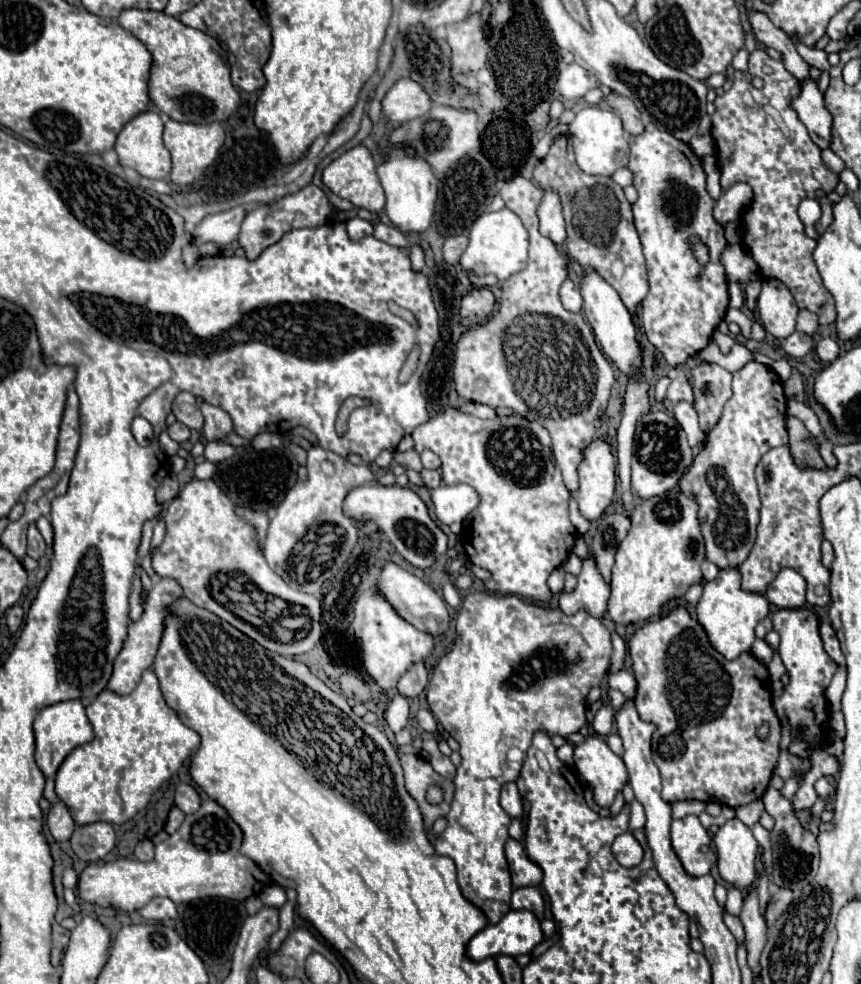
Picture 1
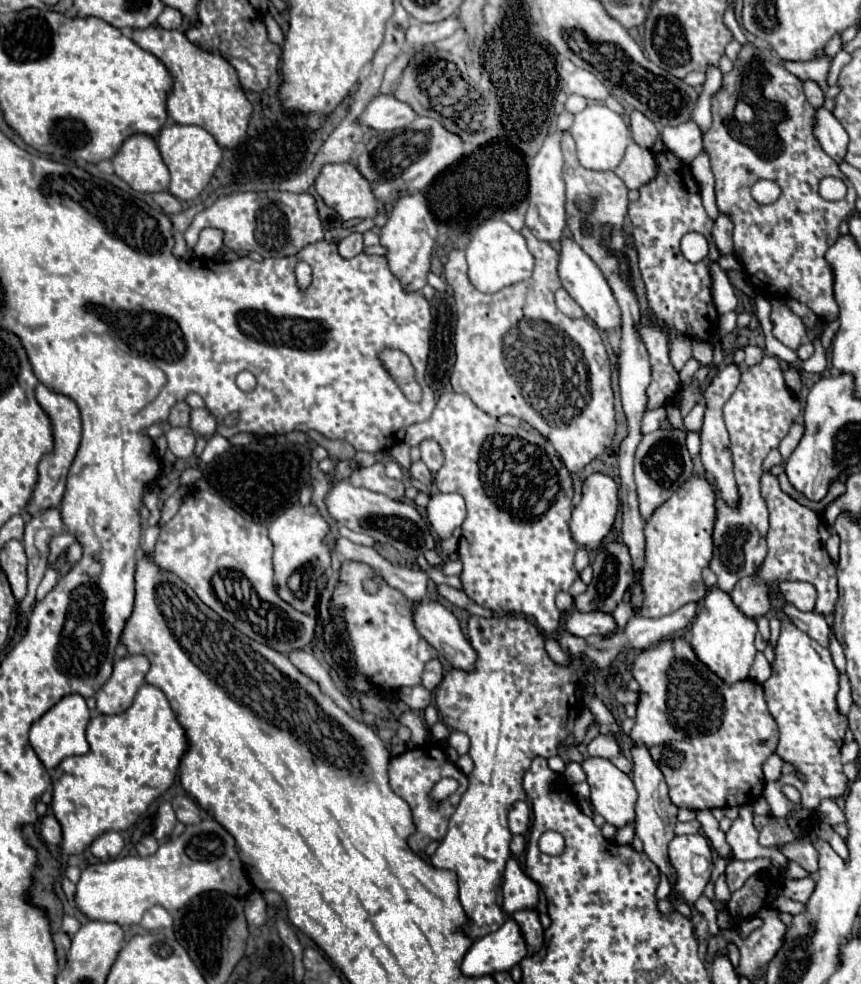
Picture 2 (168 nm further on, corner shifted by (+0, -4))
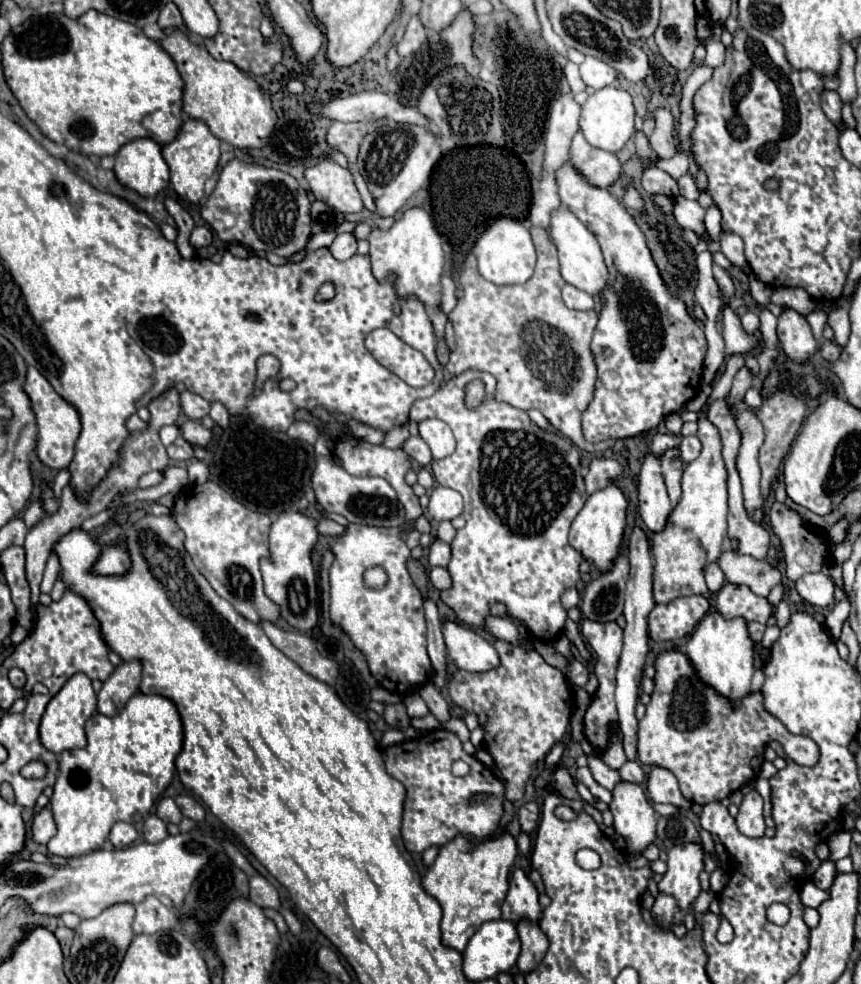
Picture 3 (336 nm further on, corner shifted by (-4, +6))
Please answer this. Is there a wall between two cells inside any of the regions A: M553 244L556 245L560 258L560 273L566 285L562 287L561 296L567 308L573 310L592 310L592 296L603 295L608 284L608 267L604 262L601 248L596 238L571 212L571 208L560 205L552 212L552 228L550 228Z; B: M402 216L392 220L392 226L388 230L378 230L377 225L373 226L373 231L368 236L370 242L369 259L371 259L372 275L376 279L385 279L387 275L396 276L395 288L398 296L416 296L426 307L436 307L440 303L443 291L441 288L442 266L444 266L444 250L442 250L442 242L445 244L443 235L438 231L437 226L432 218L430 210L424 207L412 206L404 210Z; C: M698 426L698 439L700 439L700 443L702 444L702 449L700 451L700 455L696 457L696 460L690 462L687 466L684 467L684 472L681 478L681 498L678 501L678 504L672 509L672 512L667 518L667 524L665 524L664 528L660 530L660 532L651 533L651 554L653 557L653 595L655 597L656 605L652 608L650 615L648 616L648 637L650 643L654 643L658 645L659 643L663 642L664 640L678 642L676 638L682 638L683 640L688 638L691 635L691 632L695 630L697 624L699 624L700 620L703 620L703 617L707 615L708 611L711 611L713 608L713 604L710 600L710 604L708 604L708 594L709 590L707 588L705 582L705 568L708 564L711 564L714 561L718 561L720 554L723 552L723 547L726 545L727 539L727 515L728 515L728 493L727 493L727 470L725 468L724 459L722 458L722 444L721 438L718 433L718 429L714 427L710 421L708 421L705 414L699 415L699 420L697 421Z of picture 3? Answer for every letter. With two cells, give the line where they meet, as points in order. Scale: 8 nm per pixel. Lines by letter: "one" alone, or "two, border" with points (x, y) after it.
A: two, border (566, 283), (586, 291), (591, 296)
B: one
C: two, border (707, 596), (704, 594), (692, 594), (676, 597), (665, 603), (656, 603)

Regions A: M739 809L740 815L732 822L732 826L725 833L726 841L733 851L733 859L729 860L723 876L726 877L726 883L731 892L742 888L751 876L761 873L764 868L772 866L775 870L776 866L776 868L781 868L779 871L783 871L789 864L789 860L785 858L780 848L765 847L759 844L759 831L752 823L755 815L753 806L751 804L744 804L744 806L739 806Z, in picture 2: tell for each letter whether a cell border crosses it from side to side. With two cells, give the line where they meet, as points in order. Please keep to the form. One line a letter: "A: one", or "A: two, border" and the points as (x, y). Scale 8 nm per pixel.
A: two, border (732, 859), (748, 860), (763, 857), (771, 865)

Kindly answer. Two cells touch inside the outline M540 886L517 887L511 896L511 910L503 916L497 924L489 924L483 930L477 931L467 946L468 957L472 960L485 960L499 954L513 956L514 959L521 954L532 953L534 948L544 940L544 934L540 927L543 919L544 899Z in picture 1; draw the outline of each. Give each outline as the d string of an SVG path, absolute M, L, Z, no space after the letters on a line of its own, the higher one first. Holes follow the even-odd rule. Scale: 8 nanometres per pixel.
M540 886L517 887L511 896L511 909L531 910L538 919L543 919L543 893Z
M511 909L497 924L489 924L483 930L477 931L467 946L468 957L472 960L485 960L499 954L513 956L514 959L521 954L532 953L534 948L544 940L544 934L538 919L531 910Z

